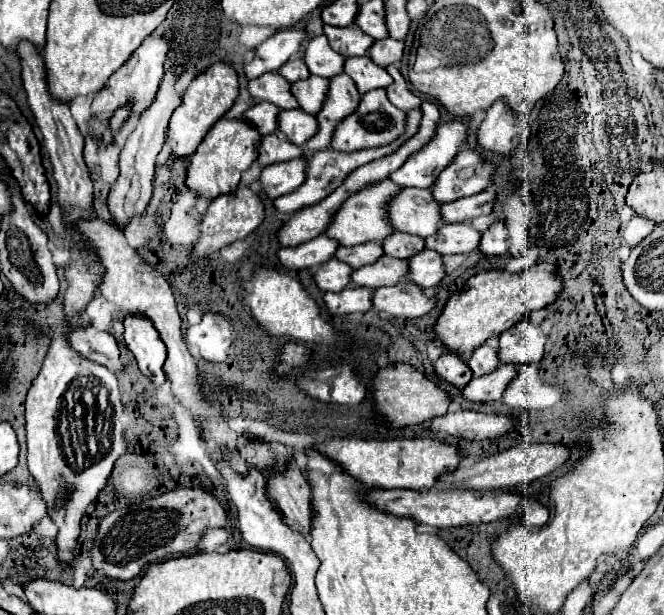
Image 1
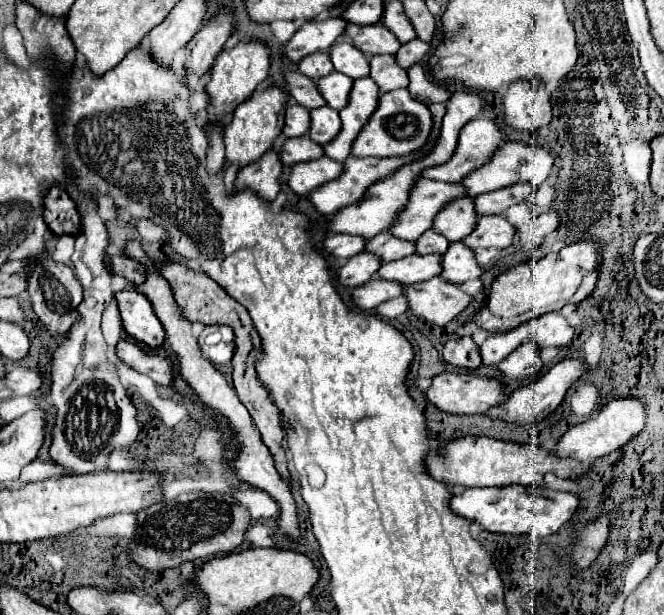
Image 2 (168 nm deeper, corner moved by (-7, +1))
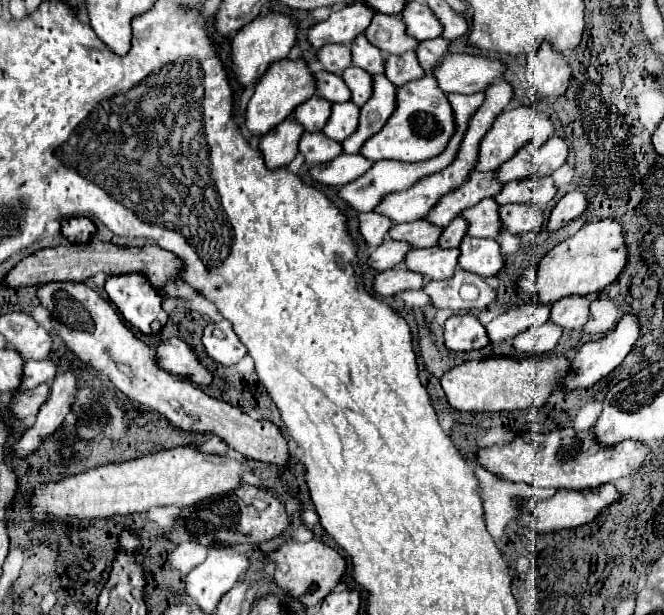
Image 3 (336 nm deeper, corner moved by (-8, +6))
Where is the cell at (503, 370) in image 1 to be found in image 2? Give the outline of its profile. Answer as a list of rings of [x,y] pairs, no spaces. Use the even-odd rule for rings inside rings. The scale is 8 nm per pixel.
[[[521,343],[507,359],[503,359],[499,365],[499,371],[507,375],[509,381],[527,379],[543,369],[543,361],[539,357],[539,347],[535,343]]]

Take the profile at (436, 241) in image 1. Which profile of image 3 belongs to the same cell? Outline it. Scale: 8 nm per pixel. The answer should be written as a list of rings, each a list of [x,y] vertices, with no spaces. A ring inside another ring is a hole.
[[[504,204],[500,206],[500,220],[504,222],[504,232],[526,234],[540,230],[544,222],[544,214],[524,204]]]

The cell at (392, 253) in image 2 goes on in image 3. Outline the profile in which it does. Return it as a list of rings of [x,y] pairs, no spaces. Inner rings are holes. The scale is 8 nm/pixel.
[[[416,220],[408,224],[394,224],[388,232],[388,238],[408,242],[410,248],[430,248],[436,246],[440,232],[442,228],[432,226],[426,220]]]

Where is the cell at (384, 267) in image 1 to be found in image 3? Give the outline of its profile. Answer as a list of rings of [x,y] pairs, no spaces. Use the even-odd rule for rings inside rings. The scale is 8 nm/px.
[[[438,246],[410,250],[404,256],[404,268],[422,274],[426,280],[446,280],[456,270],[458,254],[460,254],[458,248],[442,250]]]

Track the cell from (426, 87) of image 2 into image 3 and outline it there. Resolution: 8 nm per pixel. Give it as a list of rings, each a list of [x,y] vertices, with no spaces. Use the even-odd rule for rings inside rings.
[[[446,54],[438,66],[432,68],[432,76],[444,94],[474,94],[500,78],[504,70],[506,66],[498,60],[468,54]]]

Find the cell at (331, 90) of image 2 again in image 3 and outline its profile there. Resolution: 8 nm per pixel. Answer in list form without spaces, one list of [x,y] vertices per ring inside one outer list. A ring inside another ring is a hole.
[[[350,66],[340,76],[344,78],[344,84],[348,86],[348,90],[352,94],[350,100],[354,104],[362,106],[372,96],[372,76],[366,70],[360,70],[356,66]]]

